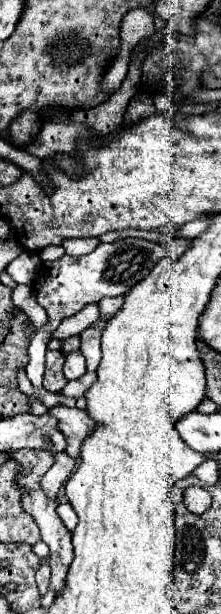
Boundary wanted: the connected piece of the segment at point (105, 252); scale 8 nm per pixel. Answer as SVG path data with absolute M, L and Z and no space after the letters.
M121 238L111 244L99 244L93 252L85 256L61 256L55 262L43 262L43 270L39 278L33 284L35 294L39 294L39 304L47 310L49 324L41 330L35 332L31 344L29 344L29 362L25 366L27 378L35 388L41 388L43 380L43 368L45 368L45 352L47 352L47 342L59 322L65 316L77 314L85 304L99 302L103 296L119 296L127 294L137 282L149 276L153 266L171 256L171 254L183 254L191 246L191 238L177 238L171 240L169 244L159 244L159 242L149 242L141 238Z

